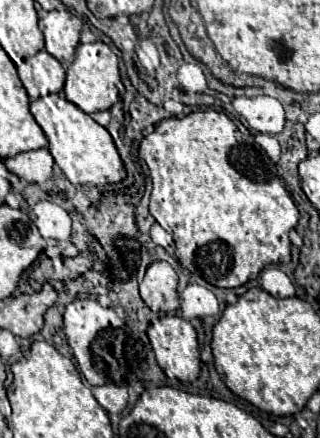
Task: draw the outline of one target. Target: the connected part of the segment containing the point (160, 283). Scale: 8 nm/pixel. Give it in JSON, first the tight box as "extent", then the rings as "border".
{"extent":[140,261,180,313],"border":[[[156,261],[148,267],[140,283],[140,297],[154,313],[170,313],[180,307],[176,287],[178,273],[166,261]]]}

